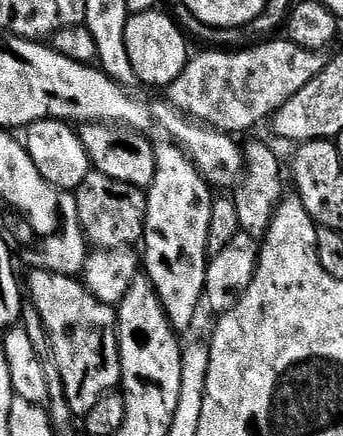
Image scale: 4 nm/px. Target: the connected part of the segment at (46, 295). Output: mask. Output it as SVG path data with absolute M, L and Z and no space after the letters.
M42 270L30 274L25 280L25 292L37 314L43 317L49 352L52 357L55 355L53 364L60 371L69 410L75 418L85 417L102 396L120 387L123 378L116 309L103 304L74 276Z

